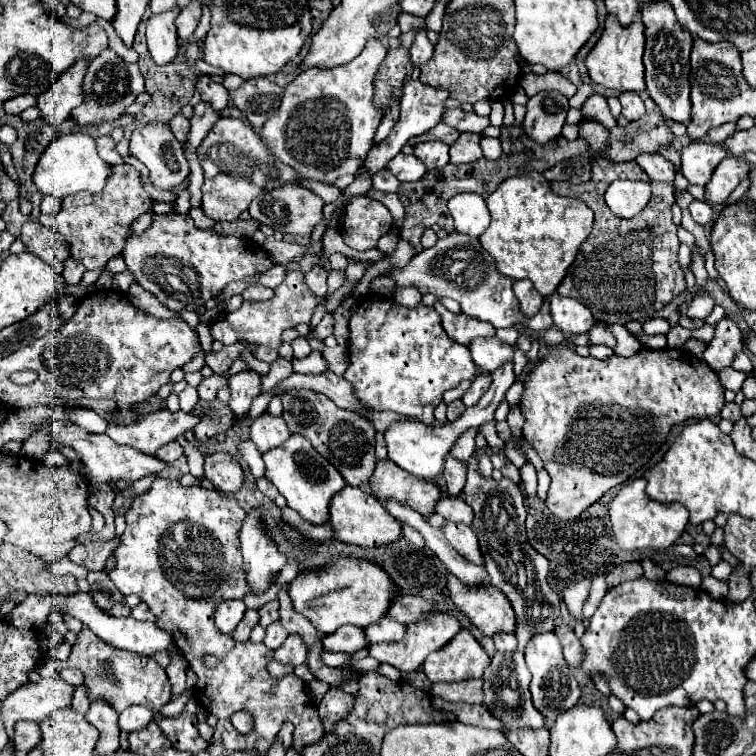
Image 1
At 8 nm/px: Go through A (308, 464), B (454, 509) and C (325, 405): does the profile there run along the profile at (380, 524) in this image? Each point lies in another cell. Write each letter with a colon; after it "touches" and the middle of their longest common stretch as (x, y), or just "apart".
A: touches (331, 500)
B: apart
C: touches (356, 485)

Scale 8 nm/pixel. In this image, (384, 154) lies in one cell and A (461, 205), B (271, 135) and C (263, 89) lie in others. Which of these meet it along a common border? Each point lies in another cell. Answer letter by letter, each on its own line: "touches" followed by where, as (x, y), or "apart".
A: apart
B: touches (366, 156)
C: apart

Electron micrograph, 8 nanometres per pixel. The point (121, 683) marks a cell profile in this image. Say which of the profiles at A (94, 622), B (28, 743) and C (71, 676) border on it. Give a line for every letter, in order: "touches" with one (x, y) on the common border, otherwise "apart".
A: touches (112, 645)
B: apart
C: touches (81, 673)

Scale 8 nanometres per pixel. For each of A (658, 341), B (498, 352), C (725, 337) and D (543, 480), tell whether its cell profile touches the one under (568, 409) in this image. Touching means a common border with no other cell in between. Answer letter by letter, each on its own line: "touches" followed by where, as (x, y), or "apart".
A: touches (654, 349)
B: apart
C: touches (709, 365)
D: touches (549, 482)

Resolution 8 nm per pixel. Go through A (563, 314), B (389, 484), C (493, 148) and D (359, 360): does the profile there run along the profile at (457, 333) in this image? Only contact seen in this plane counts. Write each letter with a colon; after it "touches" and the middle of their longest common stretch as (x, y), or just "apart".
A: apart
B: apart
C: apart
D: touches (445, 330)

